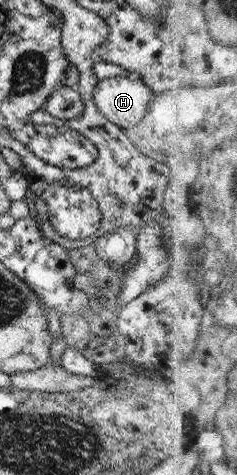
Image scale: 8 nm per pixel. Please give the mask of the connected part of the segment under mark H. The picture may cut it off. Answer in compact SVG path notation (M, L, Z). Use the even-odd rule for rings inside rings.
M120 75L97 79L92 93L93 103L99 112L102 113L102 116L123 130L136 125L142 119L153 95L154 93L151 91L151 88L146 86L140 78L129 80L127 77Z

